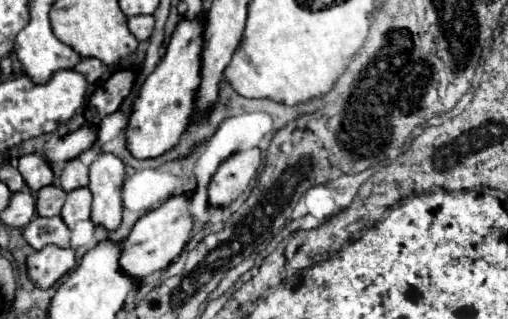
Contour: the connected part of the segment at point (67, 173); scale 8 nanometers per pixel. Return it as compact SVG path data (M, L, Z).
M73 158L65 164L63 172L61 172L61 188L65 192L71 192L75 188L81 188L81 186L87 186L89 184L89 168L79 160L79 158Z

